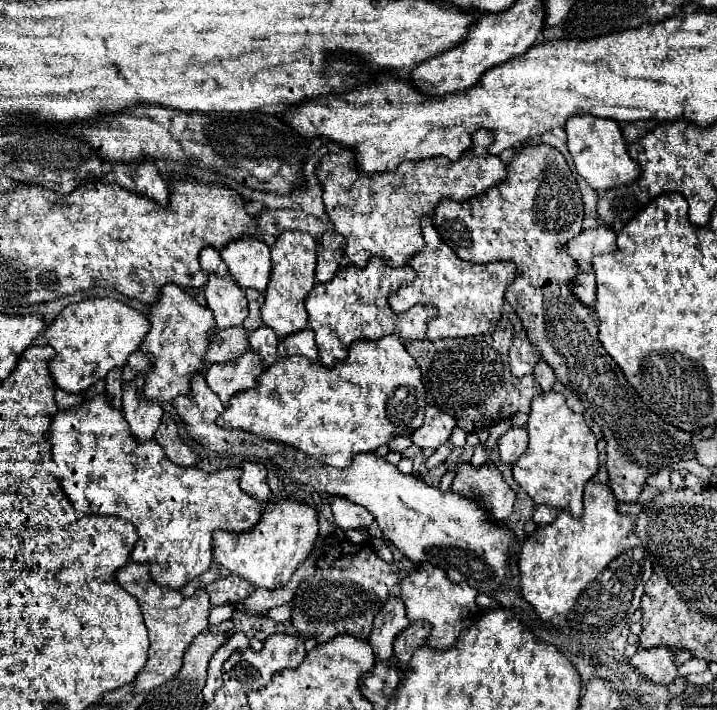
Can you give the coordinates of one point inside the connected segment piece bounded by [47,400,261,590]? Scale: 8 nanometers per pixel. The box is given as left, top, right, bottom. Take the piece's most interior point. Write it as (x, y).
(103, 469)

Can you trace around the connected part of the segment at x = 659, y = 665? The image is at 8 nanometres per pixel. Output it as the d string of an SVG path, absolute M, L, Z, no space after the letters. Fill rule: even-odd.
M655 646L655 650L639 650L629 662L637 668L641 676L655 684L669 684L677 678L677 666L675 666L675 652L671 646Z

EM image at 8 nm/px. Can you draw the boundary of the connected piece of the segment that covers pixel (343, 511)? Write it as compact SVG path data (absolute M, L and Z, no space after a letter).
M329 496L329 504L331 504L331 510L333 510L335 524L341 526L343 530L369 528L369 524L373 522L373 516L367 510L363 510L361 506L355 506L353 502L347 502L345 498Z

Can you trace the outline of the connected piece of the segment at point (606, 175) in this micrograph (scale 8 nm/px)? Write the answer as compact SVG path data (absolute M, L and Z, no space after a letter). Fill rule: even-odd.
M587 114L571 116L565 124L565 132L567 132L567 148L573 156L575 168L593 190L597 192L611 190L617 184L627 184L639 178L639 166L627 154L619 122L609 118L595 118Z

